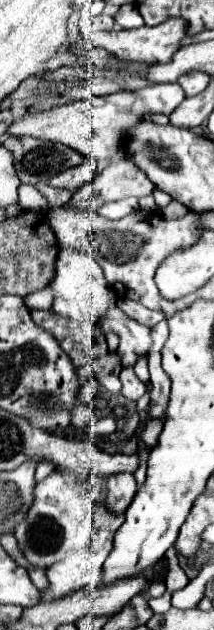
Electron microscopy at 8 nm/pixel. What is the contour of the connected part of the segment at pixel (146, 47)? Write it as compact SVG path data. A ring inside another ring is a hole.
M167 19L161 25L155 27L139 27L139 29L117 29L117 31L97 31L97 33L87 33L83 39L73 47L73 51L83 51L85 49L95 49L101 47L109 53L113 53L119 59L125 61L145 61L145 63L169 63L173 55L181 49L181 41L187 37L185 31L185 21L183 19Z

